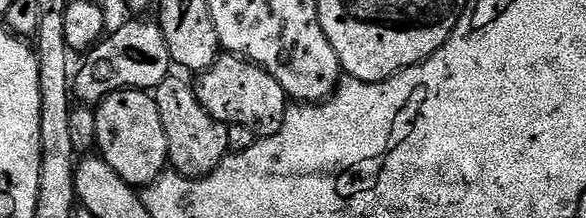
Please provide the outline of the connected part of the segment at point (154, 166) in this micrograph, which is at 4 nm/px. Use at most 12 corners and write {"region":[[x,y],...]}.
{"region":[[149,90],[94,111],[97,150],[128,185],[167,170],[168,137]]}

